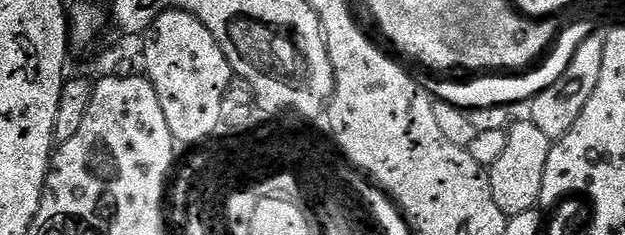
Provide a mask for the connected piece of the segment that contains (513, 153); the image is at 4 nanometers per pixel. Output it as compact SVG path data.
M530 119L509 124L507 130L506 148L498 158L498 163L494 163L488 170L488 178L492 198L494 203L498 203L498 211L502 211L505 217L511 219L540 205L542 175L546 175L546 159L550 159L554 141L539 127L534 127Z

